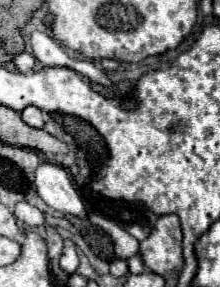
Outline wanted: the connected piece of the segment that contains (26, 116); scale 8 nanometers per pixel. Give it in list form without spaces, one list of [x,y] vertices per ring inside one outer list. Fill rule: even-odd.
[[[26,106],[26,108],[22,110],[22,120],[24,120],[28,126],[34,126],[34,128],[42,128],[42,126],[44,126],[42,110],[36,108],[36,106]]]

